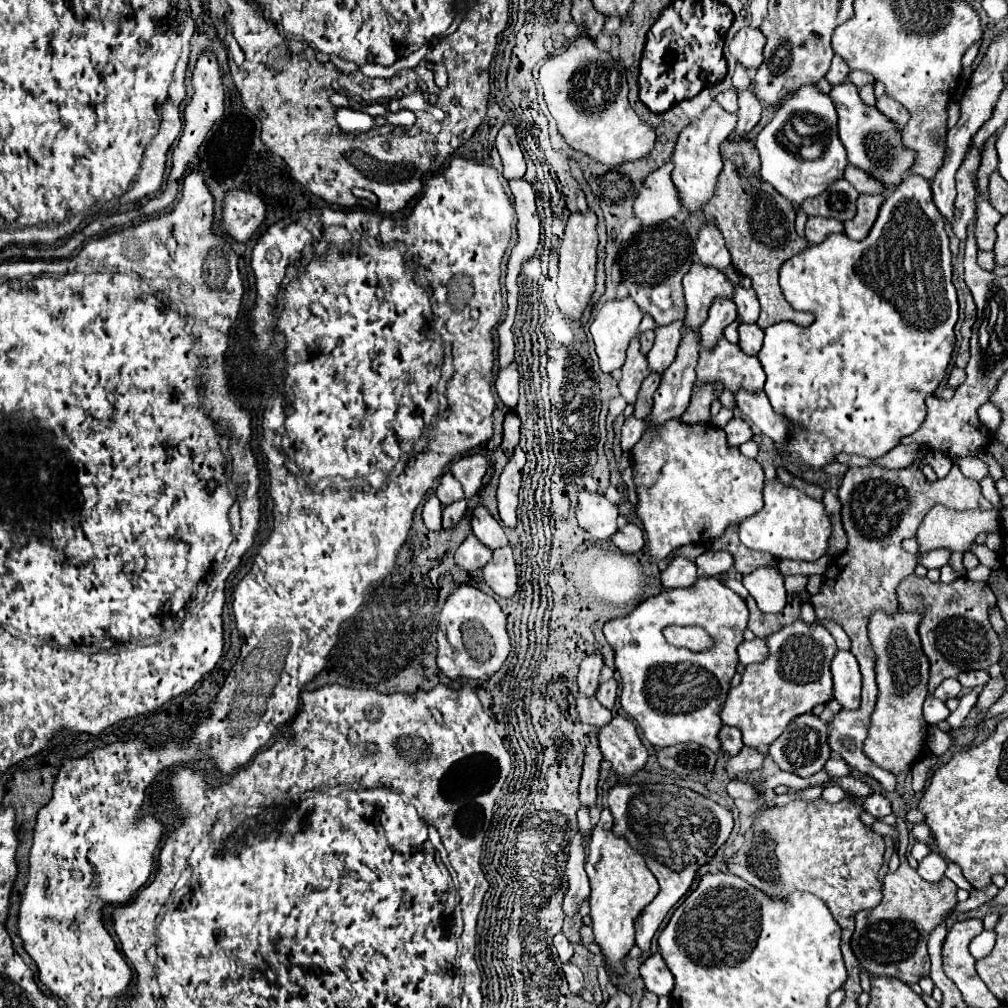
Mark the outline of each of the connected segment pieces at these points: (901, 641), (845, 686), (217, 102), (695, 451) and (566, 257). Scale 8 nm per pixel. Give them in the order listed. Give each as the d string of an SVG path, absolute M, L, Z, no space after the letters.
M903 609L897 615L887 617L881 611L875 611L869 619L869 639L877 655L877 689L879 697L875 711L871 715L869 733L863 745L863 753L881 769L887 769L893 775L899 775L911 769L919 761L927 747L927 721L923 719L923 701L927 697L927 679L929 679L929 661L923 653L917 625L919 613L907 613Z
M837 651L831 663L833 697L845 709L857 709L861 703L861 673L851 651Z
M203 53L195 65L193 71L193 97L189 99L187 107L185 107L185 127L183 127L183 135L173 151L173 165L171 165L171 173L167 177L167 187L161 191L161 195L157 195L155 199L149 199L149 215L155 215L159 211L163 211L165 207L169 207L175 201L177 195L177 185L179 179L185 175L189 163L195 159L197 149L201 147L207 131L213 127L213 123L217 119L223 117L223 95L225 95L225 87L221 83L221 71L217 65L217 59L213 53Z
M667 421L667 425L663 425L663 429L659 429L659 435L651 435L647 433L645 437L641 437L641 441L631 449L633 459L635 459L635 471L633 471L633 481L637 485L637 497L639 497L639 519L647 531L649 537L649 553L653 559L665 559L673 549L687 545L687 543L703 543L703 541L711 541L715 537L721 537L723 531L733 525L733 523L741 523L745 517L757 513L763 507L763 469L755 459L745 457L739 447L729 447L727 439L725 439L725 431L711 425L711 423L695 423L695 425L685 425L681 421Z
M589 211L589 213L573 213L565 227L565 237L559 253L557 307L561 313L565 313L571 319L581 319L595 291L595 273L597 273L595 263L597 263L597 243L599 243L595 225L597 225L597 217L593 211Z

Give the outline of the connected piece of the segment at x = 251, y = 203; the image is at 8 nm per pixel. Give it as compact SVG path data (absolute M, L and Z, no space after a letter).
M227 189L223 199L221 227L223 231L239 243L247 243L259 225L265 221L265 203L249 193L239 189Z

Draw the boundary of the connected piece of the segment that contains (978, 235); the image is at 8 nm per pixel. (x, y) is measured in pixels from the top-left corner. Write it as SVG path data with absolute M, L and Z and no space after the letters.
M987 199L977 203L977 217L975 217L975 241L979 249L991 251L995 245L995 225L999 223L1001 215Z

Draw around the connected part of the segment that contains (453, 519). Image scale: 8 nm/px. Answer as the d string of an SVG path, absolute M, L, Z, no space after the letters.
M461 499L461 501L455 501L447 507L443 507L443 529L451 529L459 523L459 519L463 517L467 509L467 499Z

